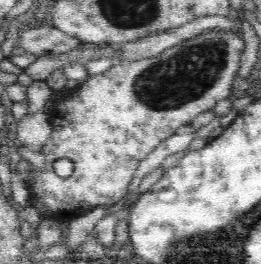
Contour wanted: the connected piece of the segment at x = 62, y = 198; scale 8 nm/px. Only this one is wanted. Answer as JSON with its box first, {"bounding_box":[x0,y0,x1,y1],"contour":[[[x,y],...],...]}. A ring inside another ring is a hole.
{"bounding_box":[17,31,245,223],"contour":[[[207,31],[165,49],[157,57],[116,61],[105,73],[91,76],[89,81],[77,86],[77,91],[68,91],[63,101],[55,102],[49,113],[52,130],[41,151],[41,155],[45,155],[43,171],[35,173],[27,159],[20,160],[17,165],[17,175],[21,181],[25,179],[23,183],[33,195],[33,201],[43,203],[47,209],[53,209],[71,223],[95,208],[110,207],[123,199],[129,193],[139,161],[143,161],[179,127],[187,126],[199,114],[213,110],[219,101],[231,97],[231,81],[239,71],[243,49],[245,43],[235,35],[235,31]],[[58,159],[71,159],[73,162],[75,171],[69,177],[55,174],[53,162]]]}

